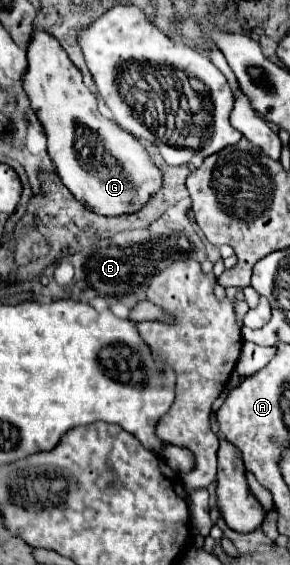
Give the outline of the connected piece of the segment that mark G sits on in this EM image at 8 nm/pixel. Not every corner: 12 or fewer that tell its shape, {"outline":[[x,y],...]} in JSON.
{"outline":[[28,45],[24,91],[62,185],[104,217],[162,187],[62,45]]}

